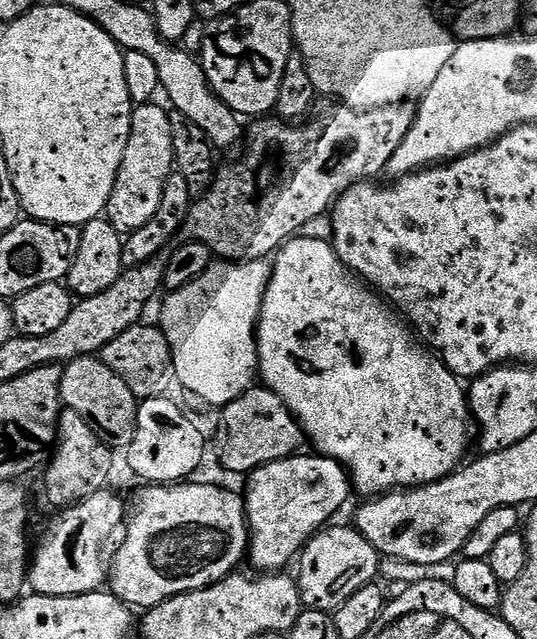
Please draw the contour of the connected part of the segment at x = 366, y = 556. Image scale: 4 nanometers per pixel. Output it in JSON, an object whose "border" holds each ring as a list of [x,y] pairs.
{"border":[[[340,525],[337,529],[325,527],[304,546],[299,558],[300,594],[309,610],[318,609],[331,614],[340,609],[354,591],[373,584],[377,580],[382,554],[371,545],[359,529]]]}

